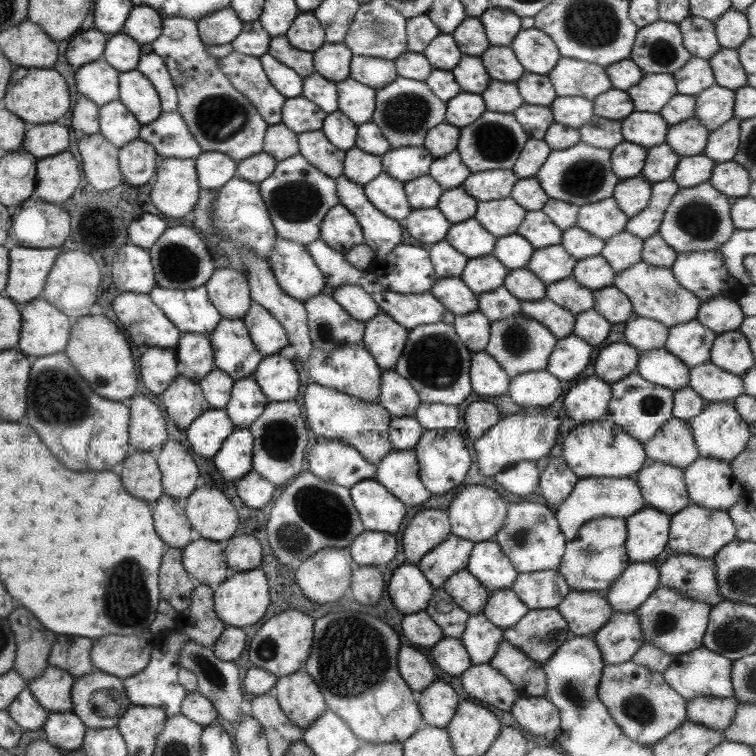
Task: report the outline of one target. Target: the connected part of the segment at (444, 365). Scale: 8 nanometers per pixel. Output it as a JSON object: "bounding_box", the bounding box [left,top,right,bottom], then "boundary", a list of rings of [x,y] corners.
{"bounding_box":[394,321,472,407],"boundary":[[[439,321],[416,326],[408,331],[407,342],[397,359],[394,371],[409,381],[421,403],[456,407],[471,394],[469,378],[471,355],[472,353],[457,338],[454,326]]]}

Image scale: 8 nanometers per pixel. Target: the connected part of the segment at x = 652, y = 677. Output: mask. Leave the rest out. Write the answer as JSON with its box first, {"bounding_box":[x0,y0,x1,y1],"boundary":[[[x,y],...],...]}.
{"bounding_box":[597,660,686,745],"boundary":[[[630,660],[616,665],[604,663],[597,698],[621,732],[641,745],[655,744],[686,720],[686,700],[663,680],[661,673]]]}

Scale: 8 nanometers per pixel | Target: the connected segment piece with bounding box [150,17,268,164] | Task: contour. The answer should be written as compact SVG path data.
M188 18L162 19L162 33L150 42L153 53L163 59L177 97L177 112L205 156L211 151L223 153L237 164L262 151L268 124L253 105L231 86L217 67L218 58L211 56L198 37L196 21Z

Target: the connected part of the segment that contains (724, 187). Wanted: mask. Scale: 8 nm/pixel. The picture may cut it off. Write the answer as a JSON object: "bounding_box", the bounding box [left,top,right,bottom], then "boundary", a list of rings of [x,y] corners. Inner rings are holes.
{"bounding_box":[708,160,752,200],"boundary":[[[731,160],[716,163],[708,181],[717,192],[734,200],[748,195],[752,180],[741,165]]]}

